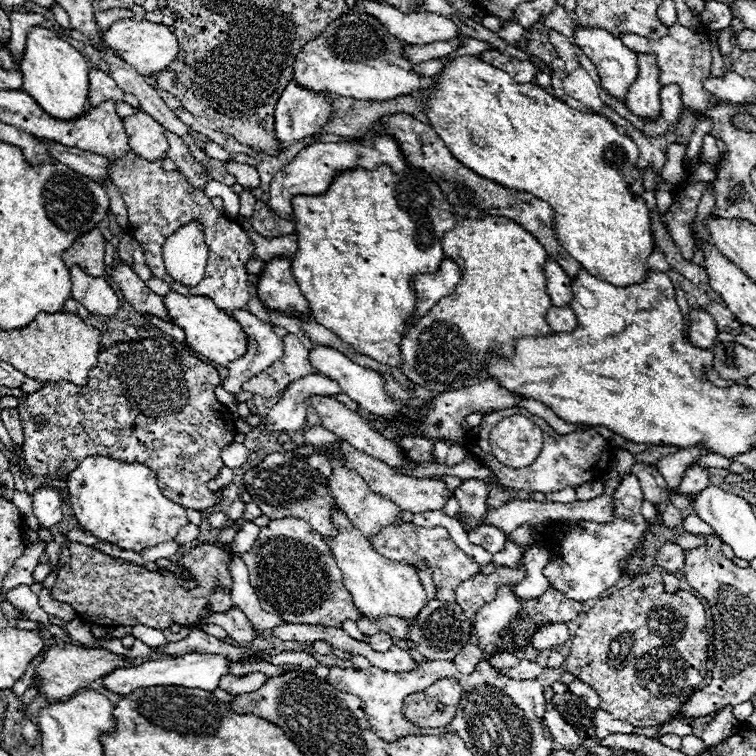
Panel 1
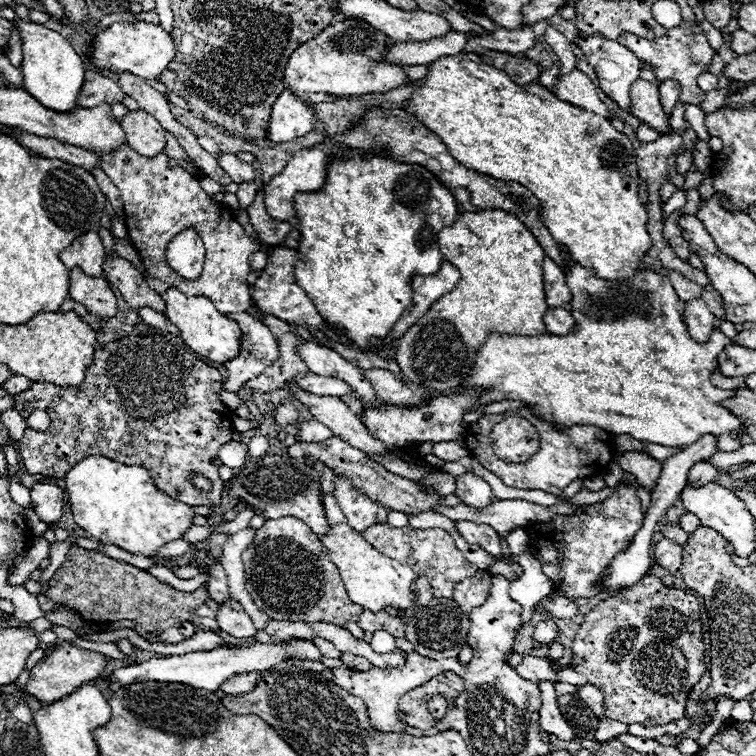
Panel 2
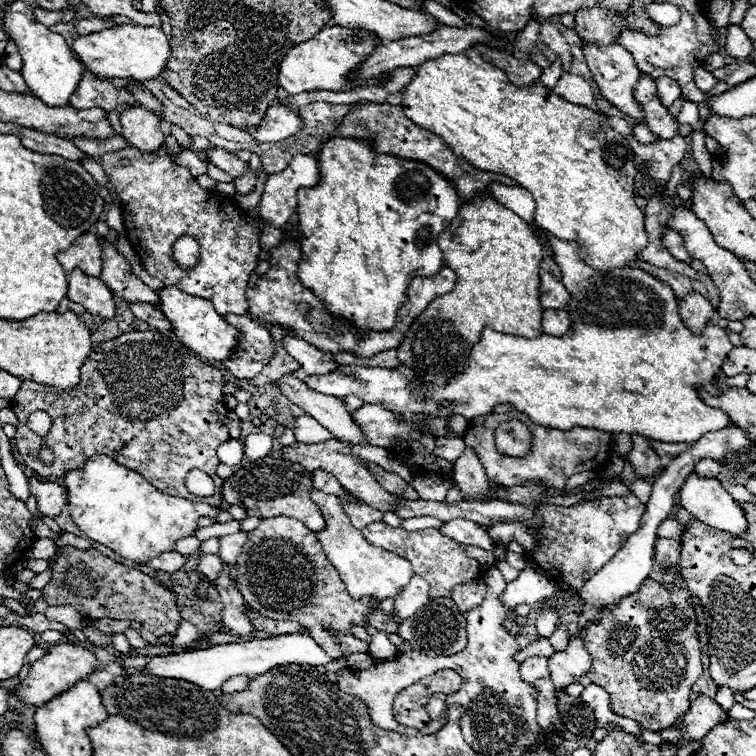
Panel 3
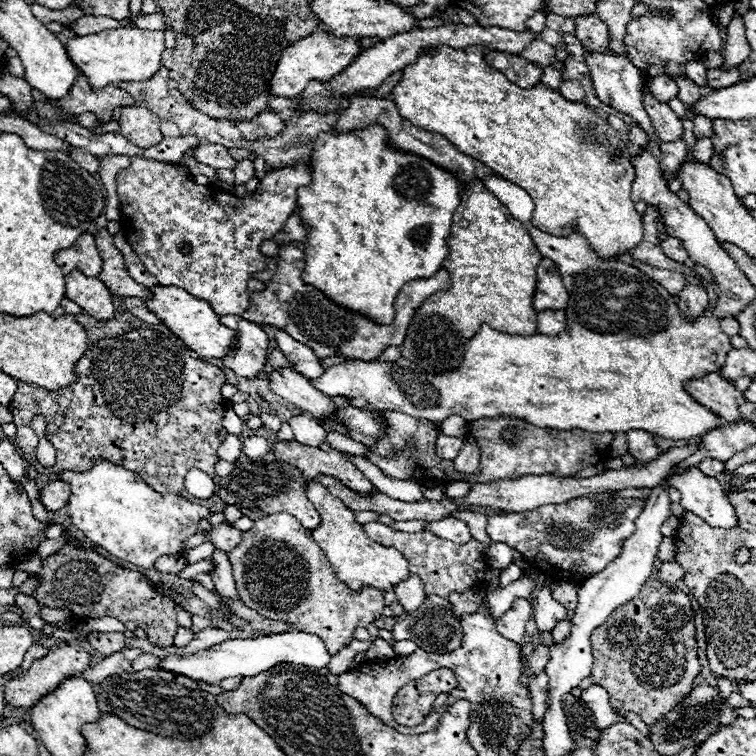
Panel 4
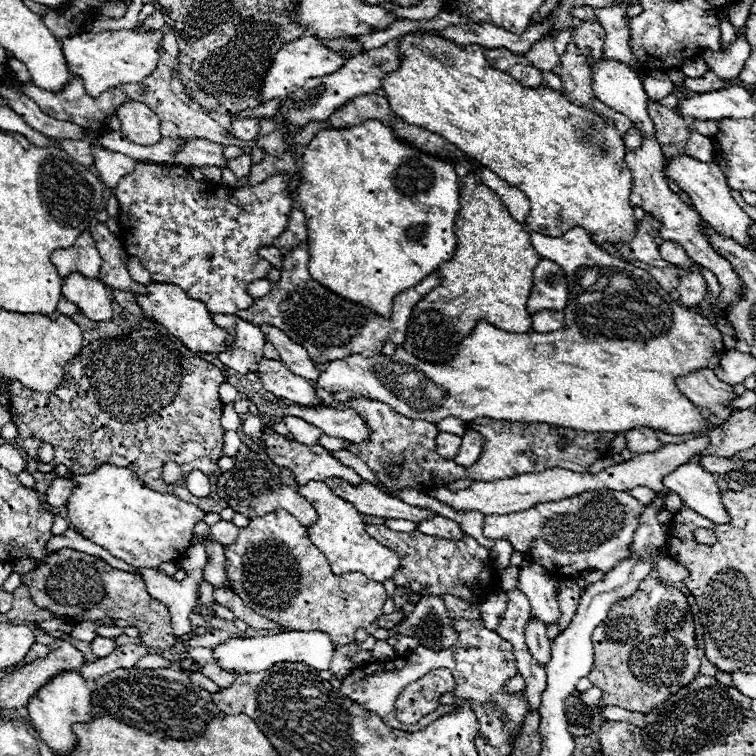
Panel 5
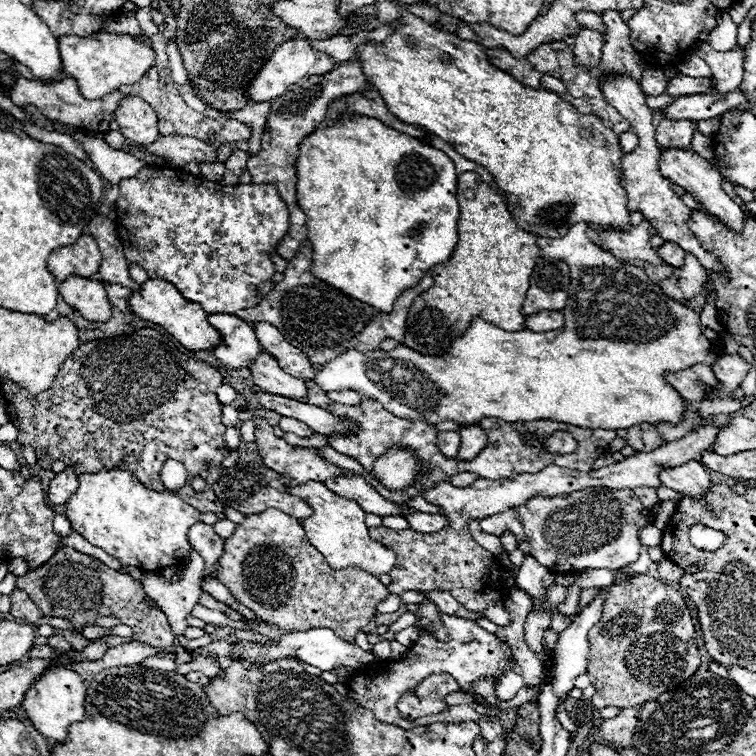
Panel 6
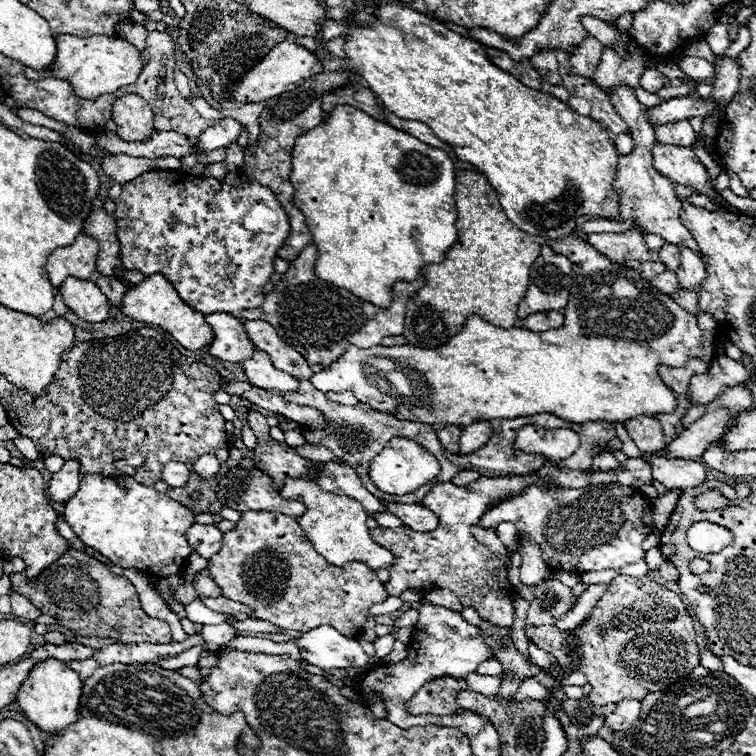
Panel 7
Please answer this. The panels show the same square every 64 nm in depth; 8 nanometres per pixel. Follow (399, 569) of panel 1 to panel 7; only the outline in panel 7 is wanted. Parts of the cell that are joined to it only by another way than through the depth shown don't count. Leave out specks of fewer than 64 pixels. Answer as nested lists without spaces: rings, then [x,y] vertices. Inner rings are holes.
[[[288,478],[280,488],[280,494],[286,496],[286,500],[300,500],[308,506],[308,512],[298,518],[298,524],[308,534],[308,540],[312,542],[316,552],[322,554],[332,566],[342,568],[346,562],[364,562],[368,564],[368,568],[380,570],[390,568],[394,564],[394,554],[370,538],[370,530],[366,526],[368,514],[360,506],[360,502],[348,496],[326,492],[314,480],[296,480],[296,478]]]

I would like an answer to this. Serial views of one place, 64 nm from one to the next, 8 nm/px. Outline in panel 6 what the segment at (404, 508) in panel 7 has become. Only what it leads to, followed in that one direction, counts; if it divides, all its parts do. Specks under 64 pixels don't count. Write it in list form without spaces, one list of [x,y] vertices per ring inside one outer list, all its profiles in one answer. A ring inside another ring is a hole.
[[[406,508],[404,516],[410,522],[410,528],[416,532],[422,532],[422,534],[440,532],[442,528],[448,526],[448,520],[440,514],[424,514],[424,512],[416,512],[412,508]]]

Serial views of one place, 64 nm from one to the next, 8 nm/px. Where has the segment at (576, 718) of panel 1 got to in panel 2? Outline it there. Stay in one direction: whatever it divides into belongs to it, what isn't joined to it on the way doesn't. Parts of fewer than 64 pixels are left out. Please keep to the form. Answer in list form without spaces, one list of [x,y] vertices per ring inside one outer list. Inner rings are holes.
[[[574,694],[558,696],[558,706],[564,716],[564,720],[572,726],[574,734],[580,740],[594,740],[594,732],[598,728],[598,718],[596,714]]]

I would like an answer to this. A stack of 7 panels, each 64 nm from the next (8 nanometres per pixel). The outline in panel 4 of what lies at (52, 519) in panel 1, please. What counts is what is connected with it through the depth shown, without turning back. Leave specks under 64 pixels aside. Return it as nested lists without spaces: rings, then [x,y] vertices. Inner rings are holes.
[[[62,480],[46,484],[40,492],[40,502],[48,512],[56,512],[62,506],[66,506],[68,498],[70,498],[70,486],[64,484]]]

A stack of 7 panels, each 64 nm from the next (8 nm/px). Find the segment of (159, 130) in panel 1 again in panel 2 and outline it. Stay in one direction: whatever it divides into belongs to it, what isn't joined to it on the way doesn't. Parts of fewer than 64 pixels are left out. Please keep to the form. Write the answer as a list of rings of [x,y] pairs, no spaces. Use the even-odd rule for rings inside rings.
[[[132,110],[122,118],[122,128],[126,132],[126,142],[130,148],[140,152],[140,156],[156,156],[166,146],[166,130],[144,110]]]

